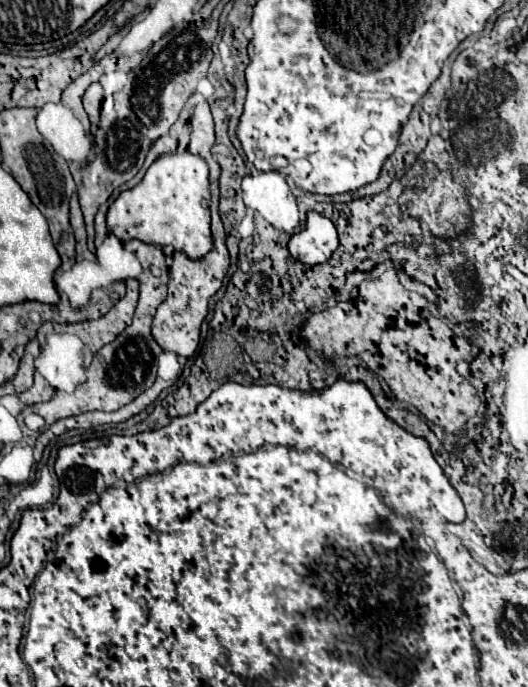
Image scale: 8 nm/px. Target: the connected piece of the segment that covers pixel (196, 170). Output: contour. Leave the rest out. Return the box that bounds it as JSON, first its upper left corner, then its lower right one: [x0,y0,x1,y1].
[107,151,213,259]

